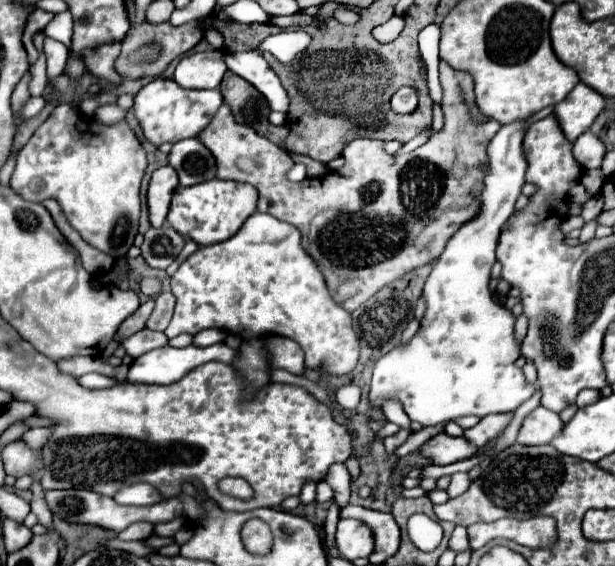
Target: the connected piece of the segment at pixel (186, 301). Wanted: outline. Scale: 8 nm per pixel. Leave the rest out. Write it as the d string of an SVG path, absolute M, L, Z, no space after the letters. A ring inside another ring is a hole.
M254 213L234 237L200 247L170 279L170 289L176 295L176 311L164 331L170 339L208 327L226 329L242 339L272 333L294 339L304 349L310 369L344 375L358 361L350 313L330 299L322 273L302 249L298 229L272 215Z

